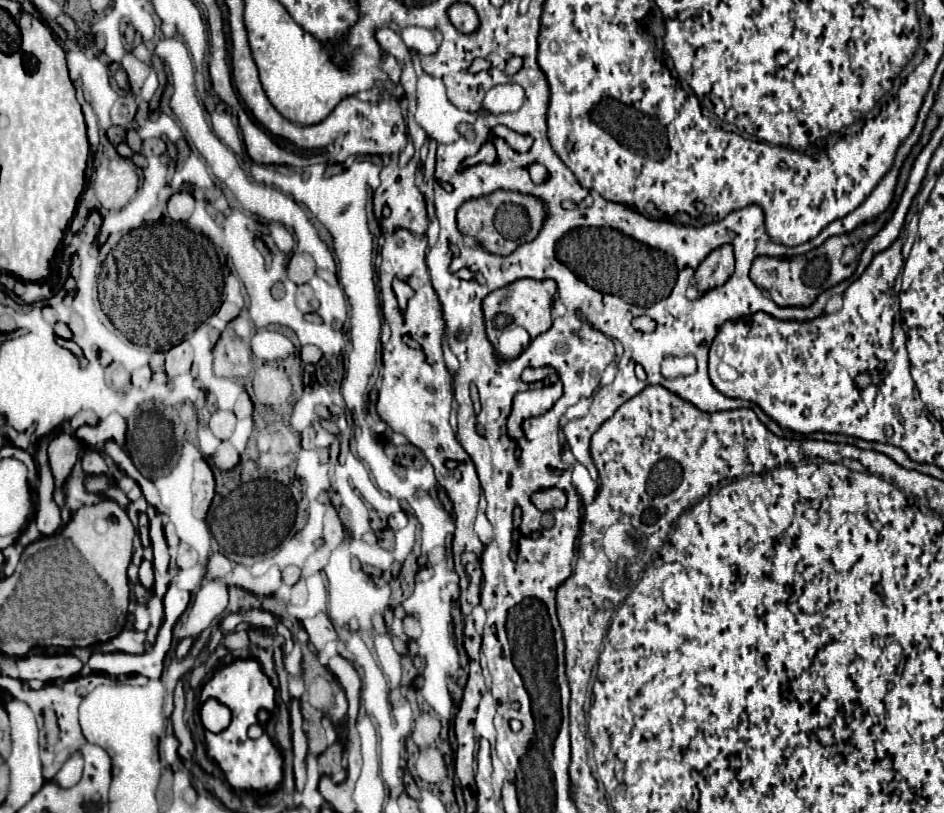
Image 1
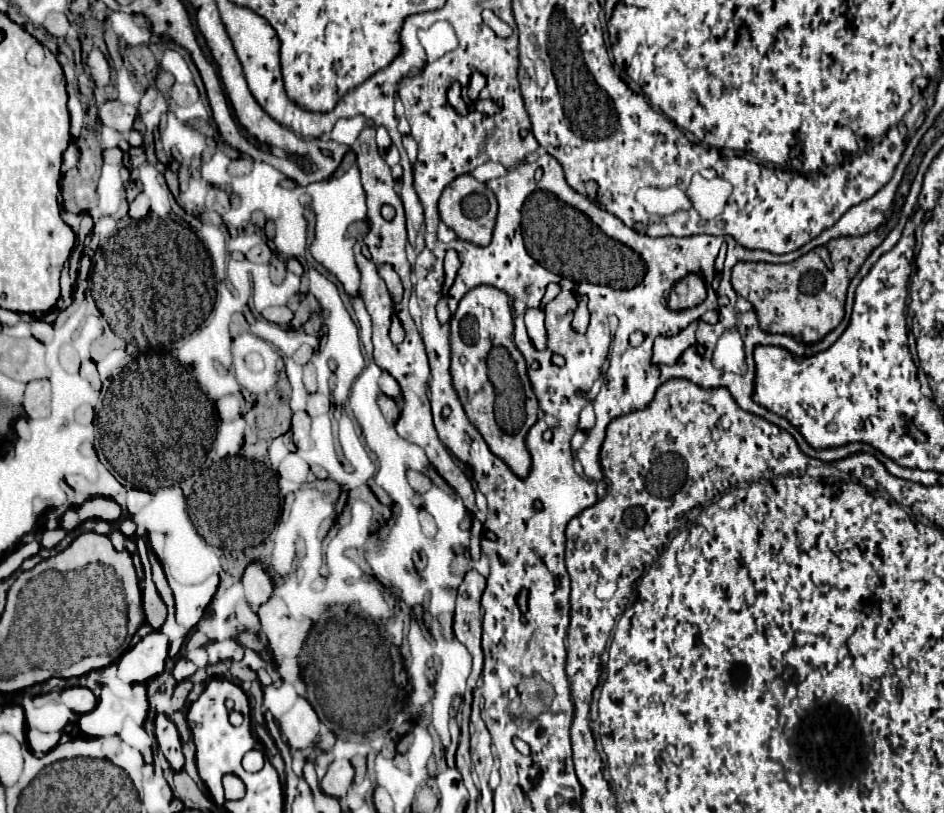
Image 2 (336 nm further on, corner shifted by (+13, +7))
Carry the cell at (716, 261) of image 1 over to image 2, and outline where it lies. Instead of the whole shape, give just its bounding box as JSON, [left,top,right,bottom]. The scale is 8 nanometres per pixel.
[669,275,707,311]

